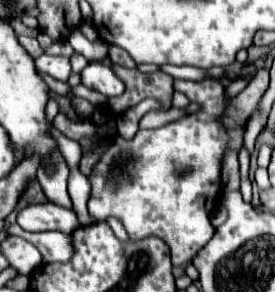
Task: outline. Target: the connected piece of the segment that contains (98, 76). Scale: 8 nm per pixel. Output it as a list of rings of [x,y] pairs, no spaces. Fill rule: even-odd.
[[[102,61],[88,63],[88,67],[80,75],[82,75],[82,83],[86,87],[90,87],[106,97],[124,93],[124,83],[118,79],[118,75],[112,71],[112,67]]]

